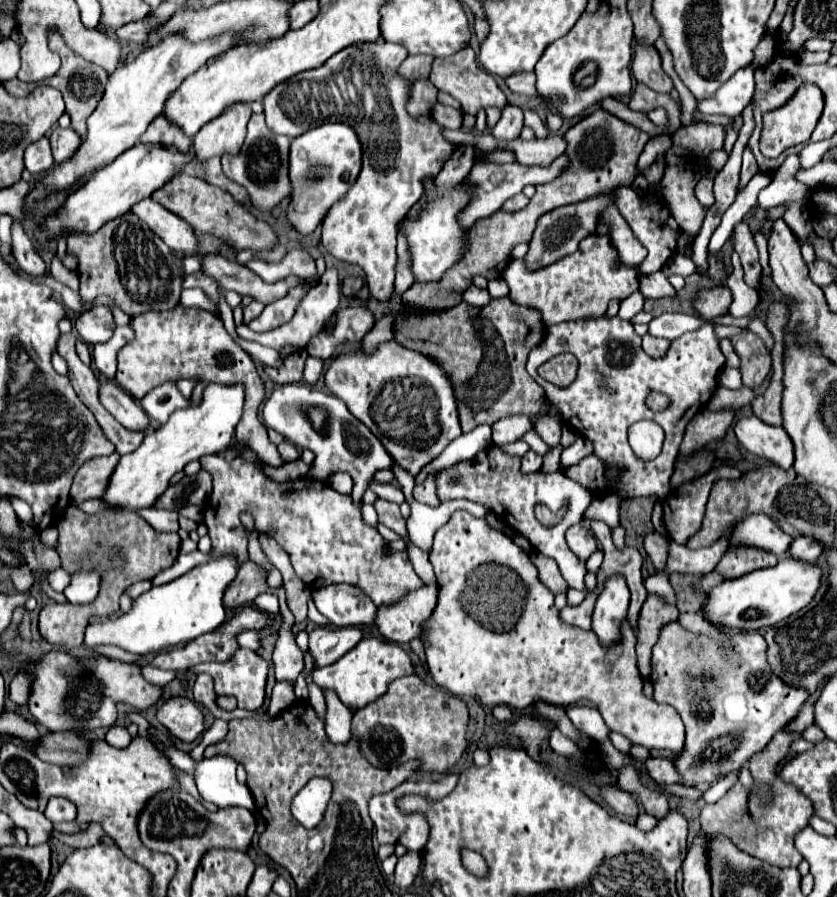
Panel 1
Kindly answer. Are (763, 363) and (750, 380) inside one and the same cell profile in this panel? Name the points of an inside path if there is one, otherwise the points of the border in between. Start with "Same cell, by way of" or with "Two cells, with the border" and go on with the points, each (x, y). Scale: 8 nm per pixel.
Same cell, by way of (751, 372)

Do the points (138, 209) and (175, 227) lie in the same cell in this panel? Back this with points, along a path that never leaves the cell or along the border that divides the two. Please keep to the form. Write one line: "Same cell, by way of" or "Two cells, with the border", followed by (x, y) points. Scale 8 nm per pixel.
Same cell, by way of (139, 210)

